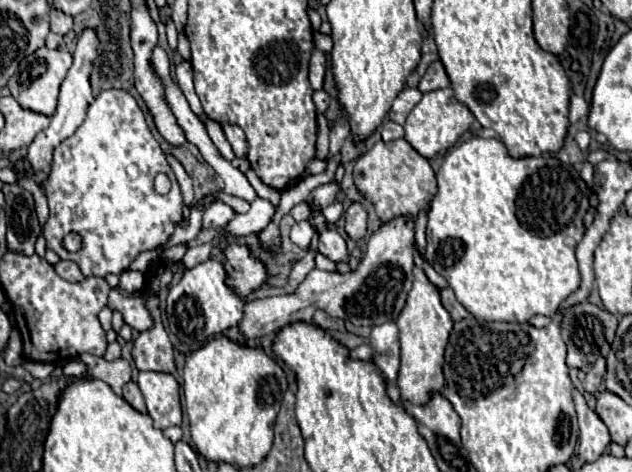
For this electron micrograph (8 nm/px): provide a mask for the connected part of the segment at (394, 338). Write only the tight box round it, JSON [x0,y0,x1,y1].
[371,321,399,381]

